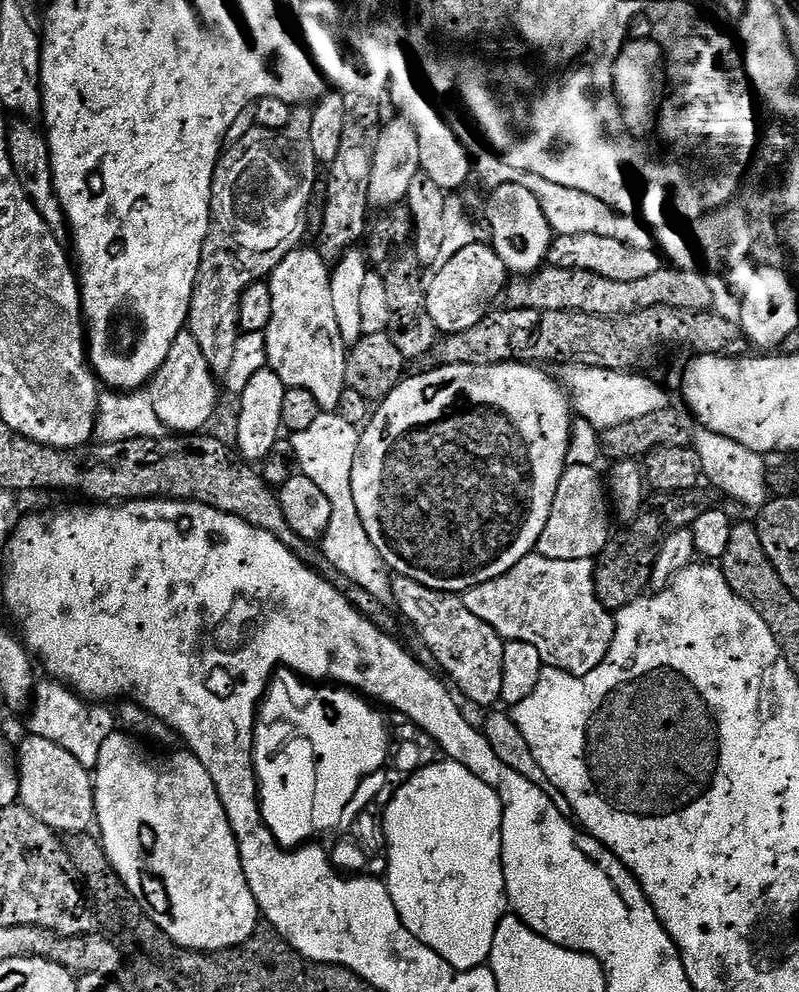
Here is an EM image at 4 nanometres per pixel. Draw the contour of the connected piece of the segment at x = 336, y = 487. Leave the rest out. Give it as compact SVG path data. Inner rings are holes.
M325 412L310 425L308 432L295 433L291 442L296 451L299 471L310 478L310 482L316 483L330 502L330 526L326 526L322 541L325 561L338 569L348 583L358 585L378 601L388 602L392 598L392 581L384 559L378 554L374 542L370 542L366 526L362 526L362 518L358 518L358 506L354 502L352 475L354 458L360 445L360 433L359 427L350 425L336 412Z

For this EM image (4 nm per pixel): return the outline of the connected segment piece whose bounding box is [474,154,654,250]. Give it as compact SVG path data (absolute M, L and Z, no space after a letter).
M495 154L476 156L474 160L474 180L477 180L485 193L498 190L498 186L523 186L530 190L534 198L542 206L546 218L552 221L552 231L556 236L597 236L598 238L614 238L614 242L622 242L622 246L634 246L634 250L650 250L654 247L651 227L645 226L639 219L624 216L615 212L606 202L598 202L598 198L590 198L590 194L582 194L582 190L570 190L566 186L554 186L554 182L546 182L546 178L538 178L538 174L526 174L526 170L514 170L507 162Z

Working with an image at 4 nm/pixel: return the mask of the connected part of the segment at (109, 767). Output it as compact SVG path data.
M123 731L112 732L99 751L97 766L94 769L94 787L96 790L96 824L99 839L103 843L105 854L110 862L114 862L124 878L128 880L132 891L140 896L140 900L151 909L152 916L155 917L158 929L165 937L169 936L173 945L187 948L194 952L220 952L223 948L233 948L239 944L245 944L254 933L258 931L258 925L262 917L260 907L256 904L254 894L246 882L246 874L242 866L242 858L238 850L238 842L234 838L234 830L230 826L230 818L222 806L222 798L218 798L218 790L214 790L214 778L210 778L210 773L206 771L206 766L198 762L198 758L187 750L172 752L169 756L148 756L148 752L143 748L137 737Z

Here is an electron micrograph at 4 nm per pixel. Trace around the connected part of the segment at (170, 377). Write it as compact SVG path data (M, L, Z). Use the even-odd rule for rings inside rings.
M180 332L170 346L170 354L166 354L166 362L162 362L154 377L157 386L152 396L152 405L165 429L172 434L196 434L212 420L216 412L217 377L210 370L210 362L206 362L206 354L198 347L191 332Z

